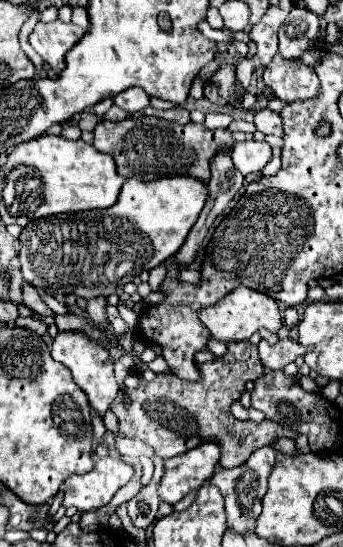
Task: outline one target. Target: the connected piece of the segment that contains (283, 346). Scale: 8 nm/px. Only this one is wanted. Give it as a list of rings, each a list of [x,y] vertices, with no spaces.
[[[261,339],[259,347],[259,357],[265,367],[269,369],[283,369],[285,365],[293,363],[299,355],[307,353],[307,347],[293,339],[279,339],[275,345],[269,345],[267,341]]]

